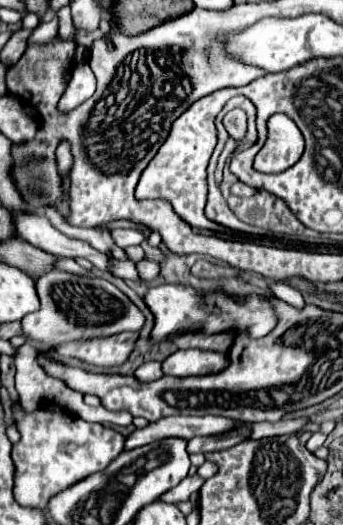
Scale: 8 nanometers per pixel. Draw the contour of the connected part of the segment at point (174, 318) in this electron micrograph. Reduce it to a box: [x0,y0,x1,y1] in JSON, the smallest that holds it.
[144,284,276,340]

